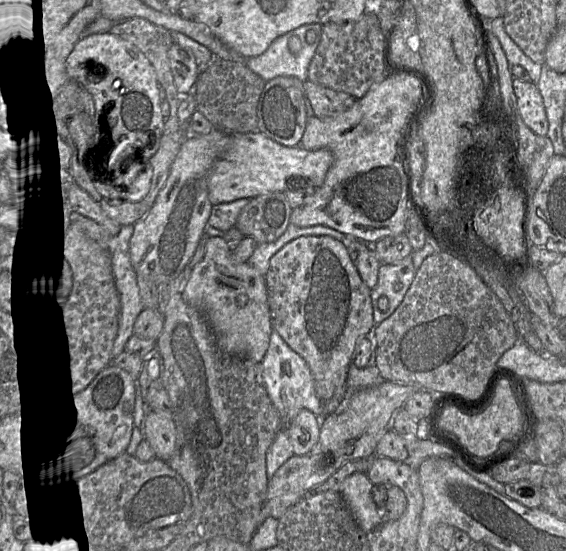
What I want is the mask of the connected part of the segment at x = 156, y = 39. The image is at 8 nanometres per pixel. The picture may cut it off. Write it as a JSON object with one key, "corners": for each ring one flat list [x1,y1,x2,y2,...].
{"corners":[[139,17,116,22,109,32,133,43,150,61,155,69,158,83,160,87,164,89,166,99,170,106,170,115,165,121,163,135,177,132,181,127,178,120,177,111,183,96,181,96,176,89,168,58,168,51,174,43,172,33,163,26,156,25,147,19]]}

